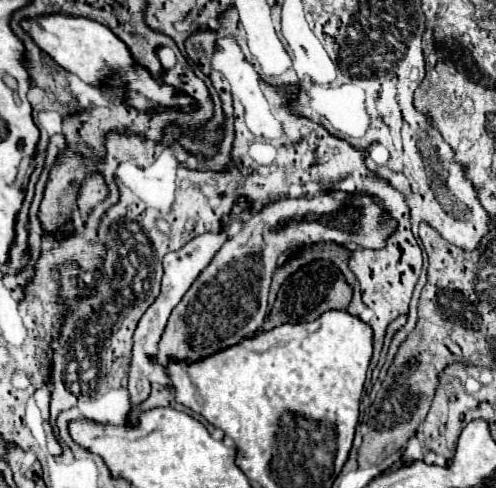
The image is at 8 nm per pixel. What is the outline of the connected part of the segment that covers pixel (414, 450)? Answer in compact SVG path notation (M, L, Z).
M412 436L408 441L408 447L404 452L403 460L405 463L412 463L416 460L423 460L424 456L419 447L419 441L416 436Z

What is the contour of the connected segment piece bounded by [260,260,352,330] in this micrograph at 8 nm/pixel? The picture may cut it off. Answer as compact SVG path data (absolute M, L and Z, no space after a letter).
M314 260L306 266L302 266L298 272L294 272L290 278L286 278L286 282L280 286L276 302L260 330L270 330L284 322L310 322L326 310L348 308L350 300L352 300L352 286L344 278L344 274L328 260Z

